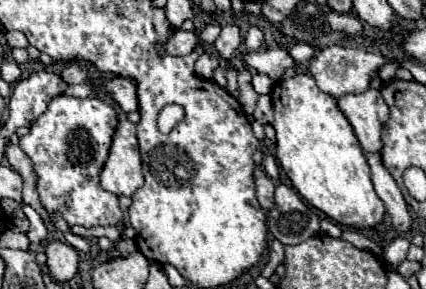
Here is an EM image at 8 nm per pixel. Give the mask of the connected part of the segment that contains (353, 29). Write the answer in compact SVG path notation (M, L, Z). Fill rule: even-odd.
M326 12L326 18L328 18L328 24L332 30L340 30L340 32L346 30L348 34L362 34L362 24L352 14Z

